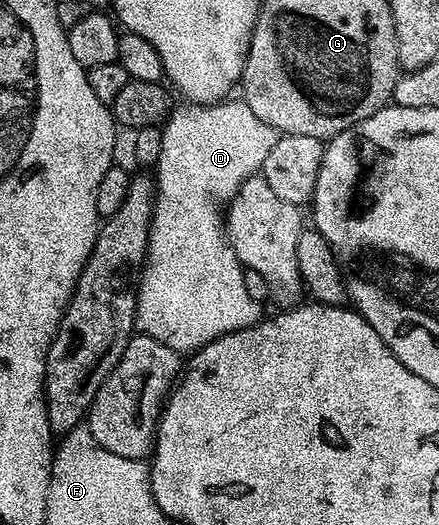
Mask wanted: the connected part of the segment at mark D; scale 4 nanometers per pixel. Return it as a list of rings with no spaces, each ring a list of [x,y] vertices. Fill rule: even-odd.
[[[224,99],[218,103],[176,104],[162,122],[161,155],[157,162],[155,214],[151,217],[151,241],[147,244],[147,263],[139,280],[139,302],[135,324],[144,337],[165,343],[174,353],[191,355],[218,337],[261,320],[260,302],[254,301],[245,288],[245,266],[237,259],[227,240],[225,217],[219,205],[226,206],[239,188],[262,170],[269,151],[280,139],[280,132],[257,119],[242,99]]]

